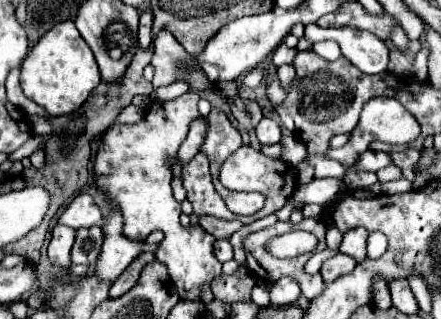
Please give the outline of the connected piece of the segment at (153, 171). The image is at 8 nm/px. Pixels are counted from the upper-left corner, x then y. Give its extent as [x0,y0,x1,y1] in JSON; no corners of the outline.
[94,91,222,301]

